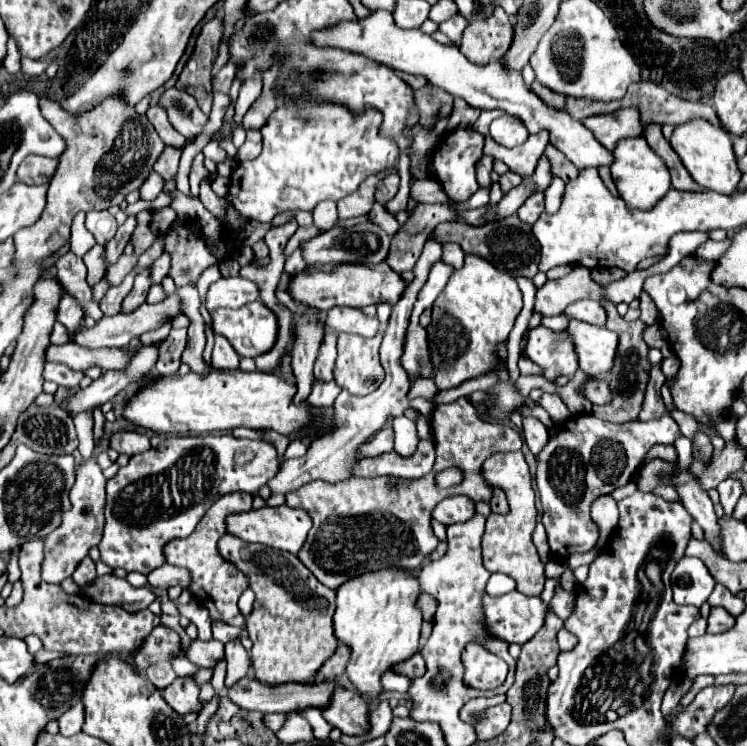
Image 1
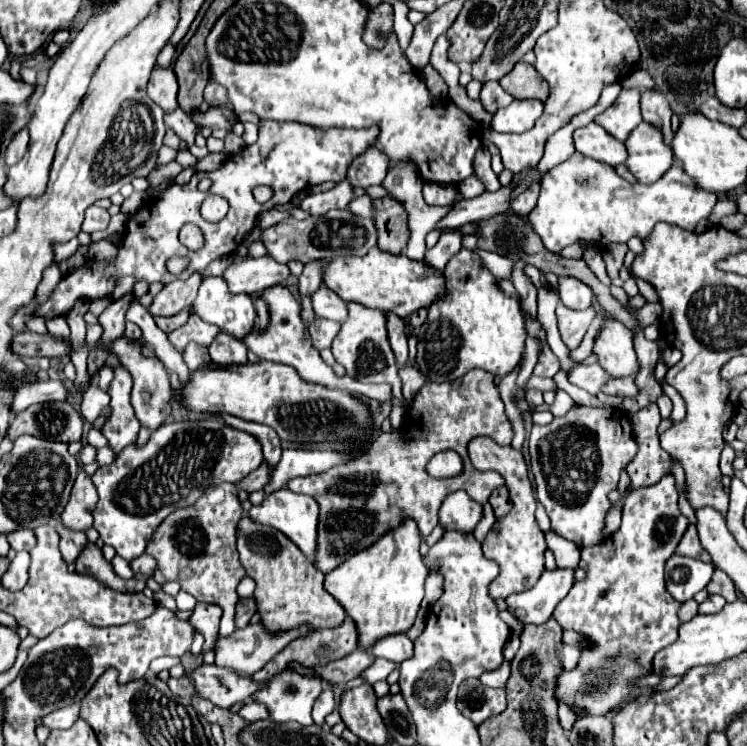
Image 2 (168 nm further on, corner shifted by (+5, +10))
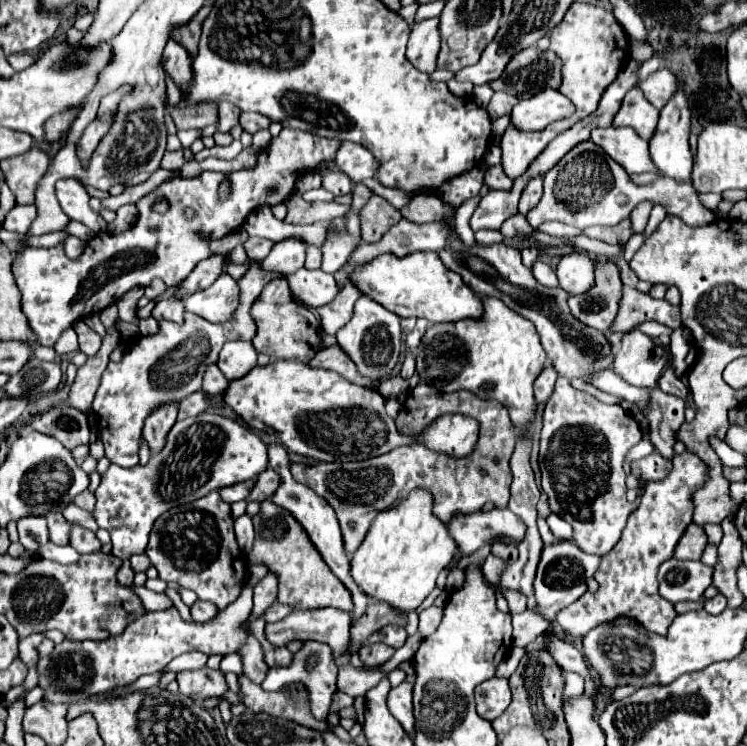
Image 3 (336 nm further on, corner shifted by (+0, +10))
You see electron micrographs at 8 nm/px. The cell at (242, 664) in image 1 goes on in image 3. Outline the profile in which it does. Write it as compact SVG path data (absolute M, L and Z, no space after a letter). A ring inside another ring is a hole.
M267 573L257 585L255 585L255 605L253 605L253 611L251 611L251 621L253 619L257 619L257 617L261 617L263 613L265 613L265 609L267 607L271 607L273 603L275 603L275 599L277 599L277 585L279 585L279 581L277 581L277 575L275 573Z

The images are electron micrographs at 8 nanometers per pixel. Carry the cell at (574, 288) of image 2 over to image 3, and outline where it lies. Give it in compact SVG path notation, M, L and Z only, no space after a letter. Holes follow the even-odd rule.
M573 251L563 255L555 271L557 271L559 287L565 289L569 295L585 293L585 289L593 285L593 261L585 253Z

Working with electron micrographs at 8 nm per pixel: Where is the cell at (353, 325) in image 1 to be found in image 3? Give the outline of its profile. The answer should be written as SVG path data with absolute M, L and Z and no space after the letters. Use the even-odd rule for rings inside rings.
M299 269L293 275L285 277L289 283L291 293L301 299L309 307L321 307L337 295L337 283L333 275L321 271L321 269Z

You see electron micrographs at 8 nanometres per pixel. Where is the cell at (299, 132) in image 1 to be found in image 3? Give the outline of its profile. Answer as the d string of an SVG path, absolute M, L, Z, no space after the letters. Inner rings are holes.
M283 129L279 137L273 137L267 151L259 155L253 169L233 173L203 171L195 177L177 177L165 185L159 185L155 191L137 201L139 217L131 229L123 231L121 235L95 235L77 259L65 255L63 243L49 249L21 249L13 261L13 275L23 295L21 309L39 337L39 345L53 347L61 333L75 321L91 313L101 313L133 287L147 287L153 279L161 279L167 287L183 281L193 271L197 261L211 255L207 247L211 239L221 239L239 229L247 215L263 203L275 205L287 201L287 197L293 193L297 177L305 173L305 169L311 171L323 161L333 161L337 145L341 145L341 141L317 137L299 129ZM225 179L231 183L231 191L227 199L221 199L219 185ZM157 197L169 199L169 211L163 215L151 209L151 203ZM185 207L197 211L193 221L183 217ZM151 227L159 227L159 231L153 233Z

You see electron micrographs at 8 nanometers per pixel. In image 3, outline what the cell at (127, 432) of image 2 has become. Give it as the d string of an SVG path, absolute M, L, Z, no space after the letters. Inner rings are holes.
M259 261L249 263L247 273L237 281L241 295L239 305L229 321L209 323L193 313L185 313L185 321L181 325L173 321L159 321L159 331L155 335L137 337L127 347L121 361L111 361L107 365L93 401L93 411L99 417L105 457L111 463L119 467L135 467L139 463L145 417L161 405L171 403L171 395L175 395L175 403L179 403L181 399L199 391L203 373L217 361L217 355L227 341L251 341L255 337L257 327L249 313L251 305L261 295L265 285L277 277L281 275L265 271Z

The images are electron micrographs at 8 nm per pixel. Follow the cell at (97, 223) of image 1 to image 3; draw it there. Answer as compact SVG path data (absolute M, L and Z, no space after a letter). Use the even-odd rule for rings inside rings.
M59 179L55 183L55 193L61 203L61 209L69 219L85 223L93 233L107 231L107 223L101 215L93 213L89 207L89 195L77 179Z

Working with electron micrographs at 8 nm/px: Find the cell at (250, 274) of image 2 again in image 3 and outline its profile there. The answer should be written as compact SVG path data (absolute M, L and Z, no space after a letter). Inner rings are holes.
M291 237L281 243L275 243L271 253L261 261L261 265L265 265L267 269L275 269L281 275L295 273L305 265L305 251L305 241L301 241L301 237Z

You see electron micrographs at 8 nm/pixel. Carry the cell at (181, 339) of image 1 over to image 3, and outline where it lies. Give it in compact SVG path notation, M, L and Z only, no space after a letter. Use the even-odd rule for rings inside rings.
M171 297L171 299L161 299L155 309L153 309L153 317L157 321L163 321L163 319L169 319L169 321L183 321L183 315L185 315L185 307L181 305L181 301L177 297Z

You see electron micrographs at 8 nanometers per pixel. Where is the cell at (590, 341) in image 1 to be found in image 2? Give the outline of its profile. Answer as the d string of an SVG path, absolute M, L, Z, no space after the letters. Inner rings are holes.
M608 319L594 339L592 353L612 377L636 375L638 361L632 347L632 333L620 321Z

